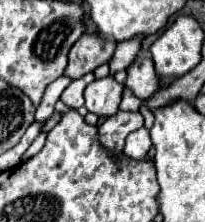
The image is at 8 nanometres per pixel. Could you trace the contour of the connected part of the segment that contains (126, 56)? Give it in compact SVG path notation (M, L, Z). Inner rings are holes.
M137 36L137 38L133 38L133 40L119 42L119 44L117 44L115 54L113 54L111 62L109 62L109 68L111 68L109 74L111 74L111 76L113 76L115 72L119 72L119 70L125 70L125 68L135 60L135 56L137 56L137 52L139 52L139 48L141 48L141 40L143 40L143 36Z

